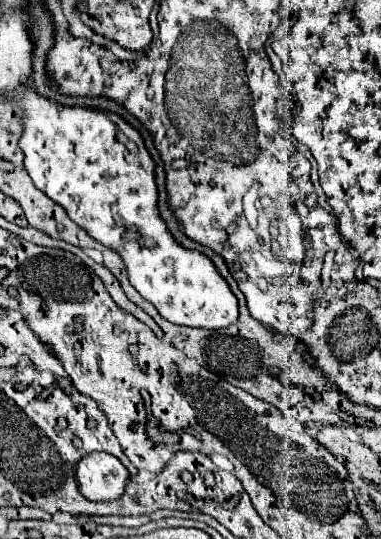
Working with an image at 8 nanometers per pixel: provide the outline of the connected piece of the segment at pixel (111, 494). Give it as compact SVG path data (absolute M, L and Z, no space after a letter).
M89 453L77 463L79 491L89 501L111 501L121 497L127 469L109 453Z

